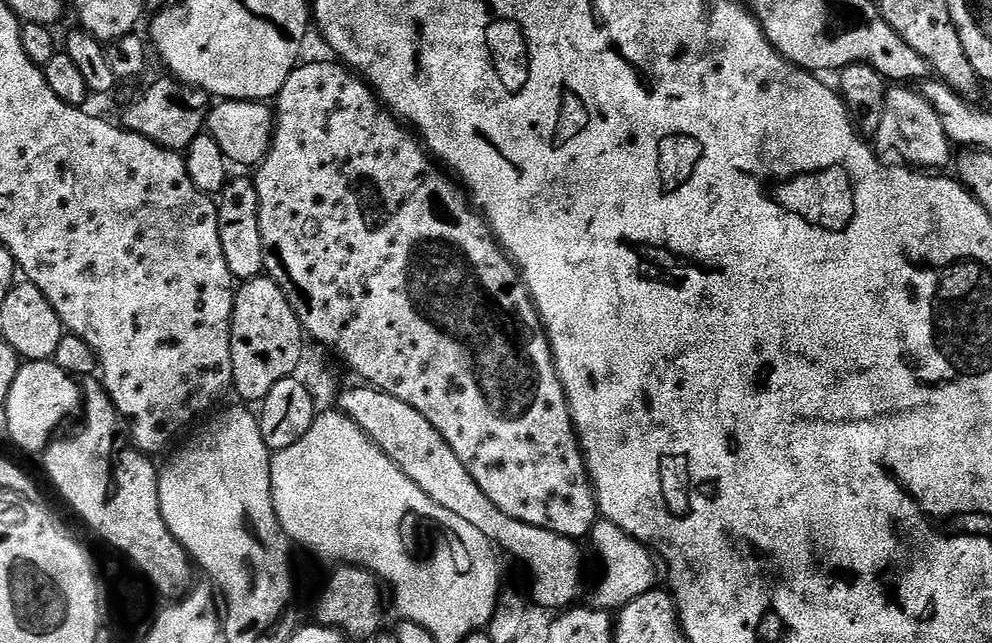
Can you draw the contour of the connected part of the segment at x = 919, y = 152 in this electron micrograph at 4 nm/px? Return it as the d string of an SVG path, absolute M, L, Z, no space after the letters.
M892 86L887 89L885 94L885 110L882 115L881 125L878 126L875 135L877 137L885 136L892 143L892 148L897 152L899 159L905 165L911 166L916 170L944 170L944 168L953 163L954 145L948 139L946 134L946 126L942 124L942 118L938 114L938 110L934 110L934 106L930 106L930 102L926 102L923 91L917 90L912 86Z

